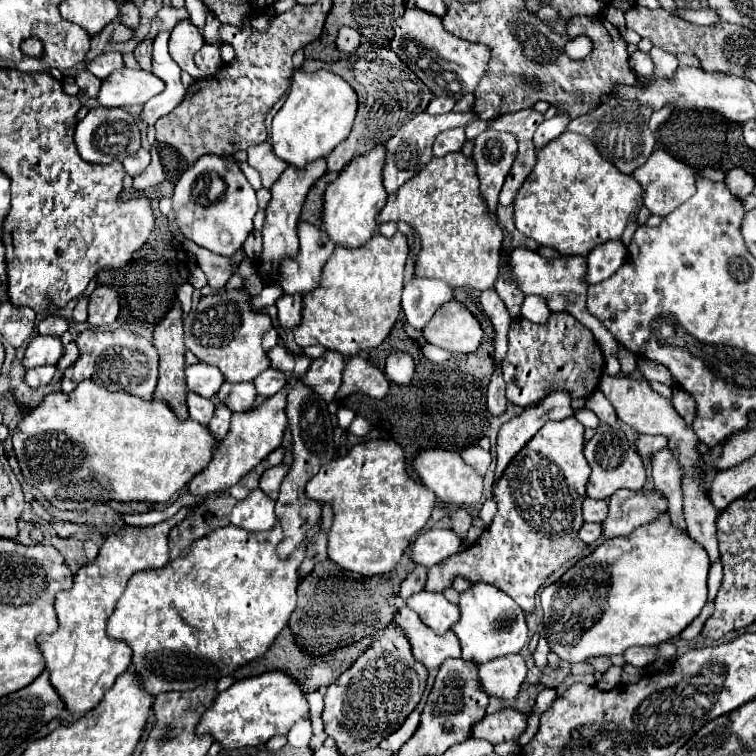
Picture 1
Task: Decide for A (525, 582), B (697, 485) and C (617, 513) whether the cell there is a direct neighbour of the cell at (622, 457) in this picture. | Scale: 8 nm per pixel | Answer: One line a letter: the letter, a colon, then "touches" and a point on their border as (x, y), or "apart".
A: touches (589, 466)
B: touches (609, 401)
C: touches (626, 489)

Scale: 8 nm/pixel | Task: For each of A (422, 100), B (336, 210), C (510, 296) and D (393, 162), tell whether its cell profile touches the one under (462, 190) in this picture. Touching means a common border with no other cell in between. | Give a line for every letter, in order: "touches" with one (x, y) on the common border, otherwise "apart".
A: apart
B: touches (381, 209)
C: touches (496, 278)
D: touches (412, 176)

